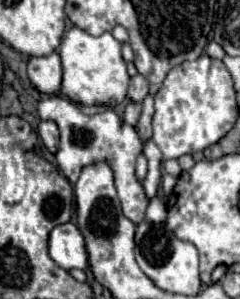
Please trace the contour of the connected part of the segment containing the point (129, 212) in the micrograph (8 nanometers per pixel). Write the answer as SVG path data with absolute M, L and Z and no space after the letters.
M60 95L42 99L38 105L38 115L40 119L54 121L60 127L60 147L56 153L56 163L58 163L58 169L68 177L68 181L74 185L84 167L98 163L98 161L108 161L108 165L114 171L114 179L116 179L114 185L118 189L118 197L120 197L124 215L132 223L142 221L146 207L148 207L148 197L144 193L142 183L136 179L136 159L144 149L136 129L124 123L114 111L86 115L80 111L78 103L66 97L60 97Z

